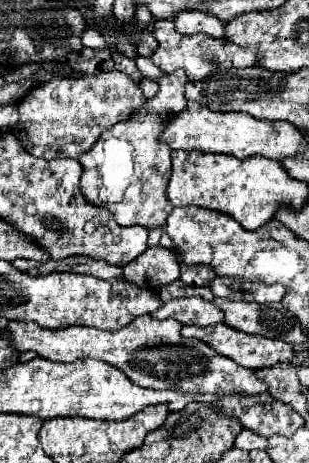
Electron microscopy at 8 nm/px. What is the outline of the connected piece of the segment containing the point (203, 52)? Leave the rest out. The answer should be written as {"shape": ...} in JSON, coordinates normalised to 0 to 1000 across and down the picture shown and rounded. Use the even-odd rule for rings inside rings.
{"shape":[[[508,43],[495,52],[495,78],[515,91],[502,121],[489,125],[528,156],[566,156],[592,147],[612,173],[657,173],[696,147],[793,147],[832,138],[838,121],[819,104],[773,104],[741,86],[689,86],[676,78],[592,78],[566,65],[560,43]]]}

